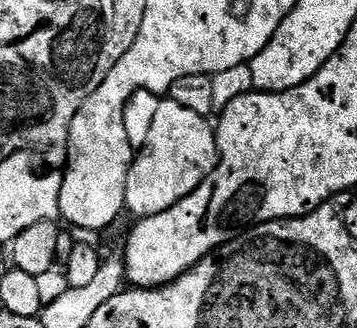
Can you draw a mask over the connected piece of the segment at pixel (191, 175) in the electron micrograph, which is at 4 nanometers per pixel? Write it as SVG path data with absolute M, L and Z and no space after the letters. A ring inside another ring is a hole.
M169 96L156 102L159 103L151 114L151 123L147 126L147 139L144 140L143 147L138 147L127 181L126 209L132 210L136 219L160 214L185 200L185 196L192 194L214 172L216 164L219 163L215 126L207 123L208 119L204 115L189 112L189 108L181 108L181 104L177 104Z

